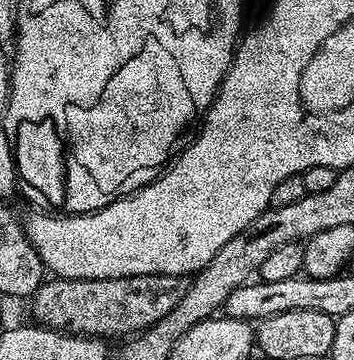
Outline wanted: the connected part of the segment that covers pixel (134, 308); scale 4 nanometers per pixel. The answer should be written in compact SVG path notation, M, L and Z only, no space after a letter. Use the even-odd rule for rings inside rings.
M131 275L119 279L46 280L31 298L33 313L47 329L75 333L87 337L128 338L151 328L167 311L171 311L187 295L189 277L175 275Z

